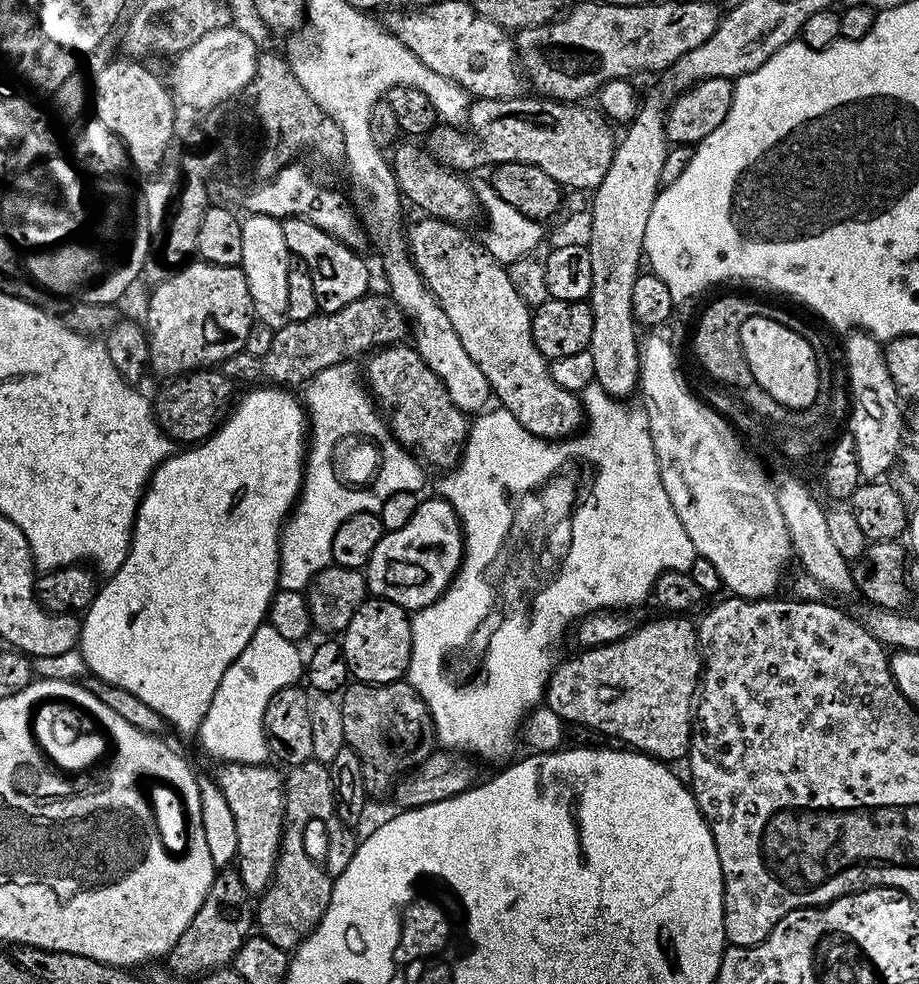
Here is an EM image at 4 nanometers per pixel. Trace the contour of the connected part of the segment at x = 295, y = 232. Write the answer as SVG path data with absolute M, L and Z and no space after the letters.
M290 216L282 223L282 238L286 238L289 253L306 262L310 278L314 278L314 298L318 298L321 313L341 310L370 292L368 264L360 257L361 253L347 248L338 242L338 238L326 234L326 230L318 230L314 222L306 222L301 216Z

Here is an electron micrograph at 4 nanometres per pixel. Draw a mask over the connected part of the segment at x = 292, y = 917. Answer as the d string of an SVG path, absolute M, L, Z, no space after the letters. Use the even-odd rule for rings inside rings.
M310 759L304 764L291 765L287 771L284 776L284 833L280 839L280 852L276 856L272 881L259 893L254 908L254 924L259 935L274 942L274 946L295 950L317 928L320 919L326 914L334 878L342 875L350 858L354 858L358 840L352 837L353 829L336 816L336 786L329 765ZM311 820L320 820L328 835L329 873L308 853L304 831Z

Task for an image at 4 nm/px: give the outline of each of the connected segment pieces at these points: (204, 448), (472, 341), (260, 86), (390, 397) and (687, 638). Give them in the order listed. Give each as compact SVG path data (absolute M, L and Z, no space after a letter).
M233 411L221 423L220 427L208 437L207 440L201 440L195 446L185 447L184 452L177 451L175 454L163 460L152 474L151 480L148 482L147 488L144 489L144 497L140 499L140 505L136 511L136 521L132 527L132 545L128 551L126 562L122 562L122 566L114 573L113 576L107 577L99 585L96 597L88 611L83 613L82 623L80 625L80 642L78 651L84 655L84 661L88 663L88 670L91 675L102 678L106 682L110 682L114 686L122 686L122 690L130 690L130 694L134 694L138 698L142 698L142 702L146 702L146 706L150 706L160 717L169 725L172 724L181 732L182 735L188 736L199 733L200 723L206 714L206 710L210 710L210 702L214 698L214 694L218 690L218 682L222 682L222 674L226 674L226 670L234 662L234 658L238 658L238 654L242 654L242 650L246 650L246 642L250 642L250 638L254 634L254 630L258 630L258 626L265 623L268 614L268 604L272 600L272 596L278 591L278 581L280 578L280 529L285 520L288 518L289 512L292 511L300 494L301 487L304 483L304 461L306 459L306 416L303 411L300 412L236 412Z
M420 218L416 225L407 229L408 251L412 254L412 261L416 264L416 268L422 274L422 278L426 282L426 286L434 294L434 298L438 302L438 306L442 306L442 310L446 314L446 318L450 318L450 326L454 326L454 334L458 334L458 339L462 341L462 347L466 349L466 354L470 354L470 359L478 365L478 370L482 370L482 374L486 374L486 382L492 387L492 396L497 400L499 407L510 410L510 414L514 414L514 418L518 418L518 422L522 422L522 426L526 426L526 430L530 430L530 434L534 434L543 440L563 440L571 437L573 434L581 431L582 425L585 423L584 405L581 397L577 393L570 390L562 390L562 386L558 386L558 382L554 382L554 378L548 369L549 360L540 353L538 348L534 346L534 334L532 333L532 309L526 302L522 302L522 298L518 298L518 290L514 290L514 286L508 277L508 269L501 261L494 258L494 254L490 254L487 243L475 240L468 233L467 227L459 224L452 224L448 220L438 220L435 218Z
M261 51L256 58L256 69L254 78L259 97L259 111L265 116L271 116L280 126L282 146L279 155L284 158L292 158L296 148L313 148L324 160L344 160L346 154L346 142L342 142L342 130L330 114L326 114L306 94L302 82L294 74L292 65L287 55L279 56L276 52Z
M393 343L373 351L367 357L368 380L366 387L379 411L382 413L392 439L411 450L425 465L444 470L459 457L464 440L468 437L469 417L446 394L446 386L422 362L415 347L407 343Z
M664 618L668 620L656 620L653 624L644 624L637 627L629 636L623 636L616 644L604 644L601 648L589 648L577 651L577 656L572 656L568 661L557 663L552 670L552 677L548 679L546 689L546 706L554 710L569 725L580 724L581 729L592 729L598 731L604 738L613 736L621 745L629 749L642 752L646 756L654 756L661 762L673 762L672 760L683 761L688 754L688 743L692 737L692 717L694 715L694 701L698 696L700 678L702 675L702 661L700 658L700 645L698 643L698 632L693 621L688 618Z

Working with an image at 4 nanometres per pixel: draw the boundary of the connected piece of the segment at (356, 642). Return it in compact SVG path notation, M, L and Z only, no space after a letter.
M366 598L354 610L354 618L342 634L344 657L348 675L362 684L389 684L405 679L410 666L411 622L409 613L402 606L389 600Z

